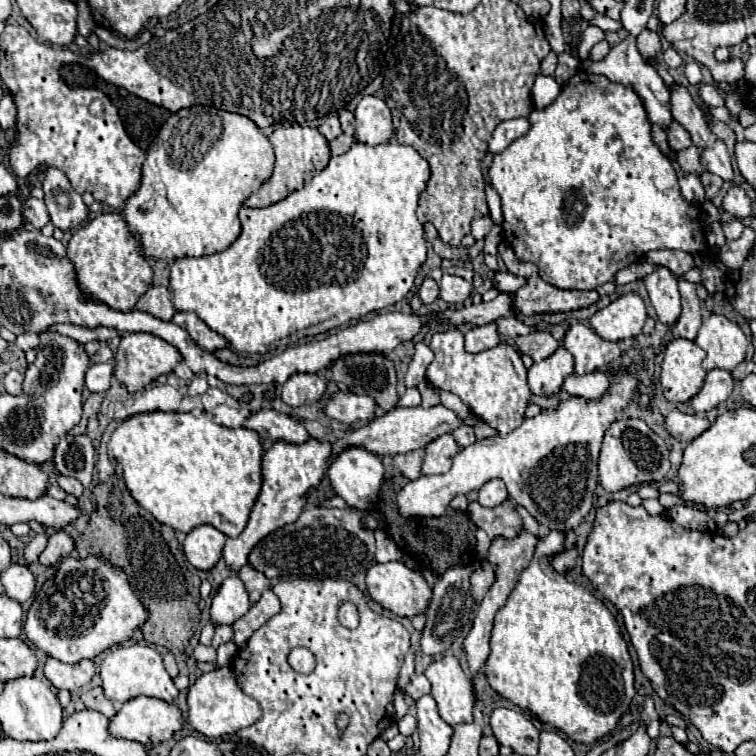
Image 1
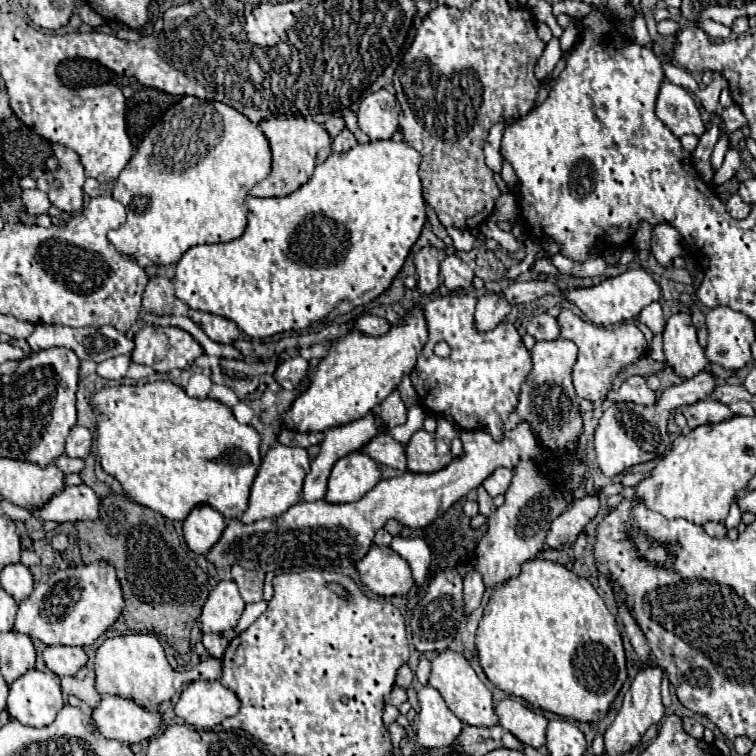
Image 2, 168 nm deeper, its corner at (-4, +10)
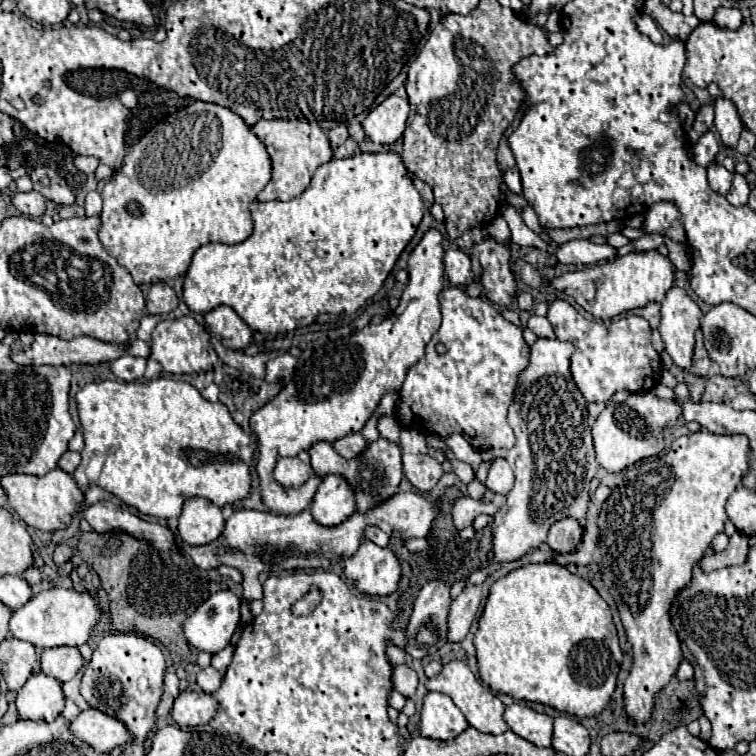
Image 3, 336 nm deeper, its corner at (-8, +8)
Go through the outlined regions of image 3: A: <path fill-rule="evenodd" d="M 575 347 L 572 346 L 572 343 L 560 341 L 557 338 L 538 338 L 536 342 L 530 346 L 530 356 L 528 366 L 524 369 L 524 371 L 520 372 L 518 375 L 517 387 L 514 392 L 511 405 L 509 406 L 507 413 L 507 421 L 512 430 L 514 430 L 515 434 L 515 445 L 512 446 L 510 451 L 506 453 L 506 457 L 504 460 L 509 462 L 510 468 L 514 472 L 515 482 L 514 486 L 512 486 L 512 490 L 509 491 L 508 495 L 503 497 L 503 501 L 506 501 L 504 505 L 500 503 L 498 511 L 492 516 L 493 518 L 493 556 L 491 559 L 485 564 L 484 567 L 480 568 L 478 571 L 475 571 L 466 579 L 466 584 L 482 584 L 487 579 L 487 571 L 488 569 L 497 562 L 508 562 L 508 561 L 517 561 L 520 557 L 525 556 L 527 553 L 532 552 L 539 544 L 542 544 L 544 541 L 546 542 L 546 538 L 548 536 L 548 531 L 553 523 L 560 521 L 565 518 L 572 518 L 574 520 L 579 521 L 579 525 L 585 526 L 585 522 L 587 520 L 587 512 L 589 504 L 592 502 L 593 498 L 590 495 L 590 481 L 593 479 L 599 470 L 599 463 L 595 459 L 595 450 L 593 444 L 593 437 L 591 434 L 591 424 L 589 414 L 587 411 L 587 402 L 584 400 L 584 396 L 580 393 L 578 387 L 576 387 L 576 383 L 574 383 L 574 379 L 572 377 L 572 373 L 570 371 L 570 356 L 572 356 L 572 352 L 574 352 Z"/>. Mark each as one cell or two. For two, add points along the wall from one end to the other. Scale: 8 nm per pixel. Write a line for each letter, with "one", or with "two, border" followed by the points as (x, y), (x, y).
A: one

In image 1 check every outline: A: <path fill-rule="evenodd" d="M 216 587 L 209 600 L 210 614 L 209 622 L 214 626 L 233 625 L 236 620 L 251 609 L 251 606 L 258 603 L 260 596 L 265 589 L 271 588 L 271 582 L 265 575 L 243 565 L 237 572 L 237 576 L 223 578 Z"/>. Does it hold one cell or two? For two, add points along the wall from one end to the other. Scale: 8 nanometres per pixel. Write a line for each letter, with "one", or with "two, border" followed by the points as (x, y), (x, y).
A: two, border (237, 576), (247, 592), (250, 606)

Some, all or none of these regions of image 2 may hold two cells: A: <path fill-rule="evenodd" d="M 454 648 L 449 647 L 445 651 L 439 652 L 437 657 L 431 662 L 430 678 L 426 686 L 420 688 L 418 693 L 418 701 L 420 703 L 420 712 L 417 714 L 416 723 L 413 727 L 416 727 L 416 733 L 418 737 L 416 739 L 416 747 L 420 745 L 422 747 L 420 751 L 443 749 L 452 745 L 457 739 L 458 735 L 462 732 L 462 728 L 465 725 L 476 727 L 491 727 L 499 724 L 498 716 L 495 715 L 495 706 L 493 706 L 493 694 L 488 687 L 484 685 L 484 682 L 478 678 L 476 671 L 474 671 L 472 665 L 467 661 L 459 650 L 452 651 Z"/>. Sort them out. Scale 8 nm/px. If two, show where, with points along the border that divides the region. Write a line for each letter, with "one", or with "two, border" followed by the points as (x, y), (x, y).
A: two, border (426, 684), (430, 684), (439, 693), (445, 704), (465, 724)

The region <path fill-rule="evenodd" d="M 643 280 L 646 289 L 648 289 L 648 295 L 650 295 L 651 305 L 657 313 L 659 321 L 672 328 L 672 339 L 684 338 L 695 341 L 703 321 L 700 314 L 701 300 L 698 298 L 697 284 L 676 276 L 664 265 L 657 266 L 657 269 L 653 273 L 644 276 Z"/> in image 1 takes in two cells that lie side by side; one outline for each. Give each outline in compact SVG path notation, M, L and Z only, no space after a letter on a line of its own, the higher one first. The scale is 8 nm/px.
M659 265L643 279L659 321L668 326L674 324L682 312L679 278L668 267Z
M679 278L679 292L681 295L682 312L671 325L672 339L684 338L695 341L698 330L702 324L702 315L700 314L701 300L697 294L697 284L690 283L684 278Z

